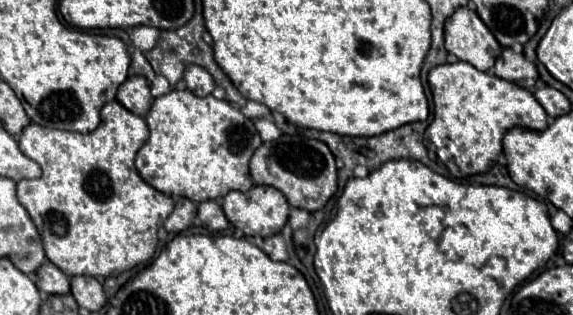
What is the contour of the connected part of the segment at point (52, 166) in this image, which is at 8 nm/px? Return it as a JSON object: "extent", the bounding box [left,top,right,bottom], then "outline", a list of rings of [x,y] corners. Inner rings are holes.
{"extent":[16,100,174,276],"outline":[[[118,100],[108,102],[102,108],[98,128],[88,134],[54,128],[50,130],[38,124],[28,124],[22,130],[18,140],[20,150],[40,164],[42,176],[38,180],[20,180],[16,184],[18,200],[36,224],[48,260],[58,264],[66,276],[118,276],[154,256],[158,246],[158,228],[174,210],[174,200],[146,184],[134,166],[134,156],[146,140],[146,120],[126,110],[122,104],[118,104]]]}

